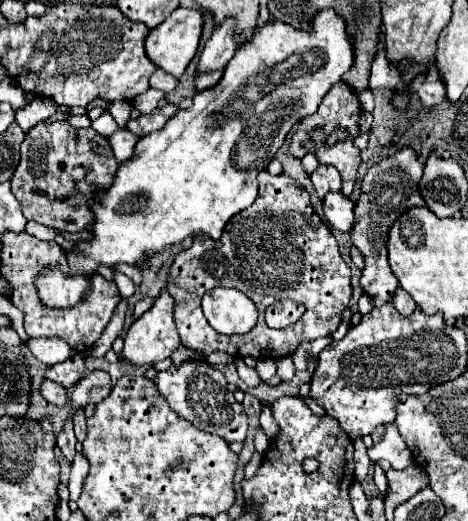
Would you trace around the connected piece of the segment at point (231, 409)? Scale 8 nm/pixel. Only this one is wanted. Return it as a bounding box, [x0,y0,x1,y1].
[154,361,246,443]

